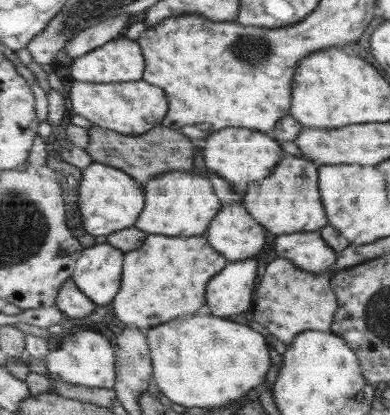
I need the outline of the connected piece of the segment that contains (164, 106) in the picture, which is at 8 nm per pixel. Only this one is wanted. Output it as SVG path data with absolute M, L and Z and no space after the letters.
M145 79L117 83L72 81L69 90L72 108L76 114L88 118L96 126L116 130L129 136L148 134L149 131L163 125L163 120L169 112L167 92Z

